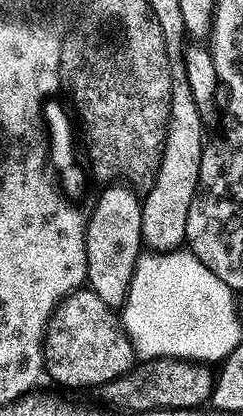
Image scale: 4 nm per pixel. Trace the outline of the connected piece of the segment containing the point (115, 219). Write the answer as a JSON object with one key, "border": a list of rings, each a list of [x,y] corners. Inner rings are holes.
{"border":[[[113,183],[97,197],[93,214],[88,214],[85,223],[85,246],[87,247],[87,285],[103,303],[115,311],[125,303],[125,296],[131,283],[135,263],[143,252],[141,240],[141,202],[132,188]],[[122,185],[122,186],[121,186]],[[125,188],[125,189],[124,189]],[[133,192],[133,193],[132,193]]]}

